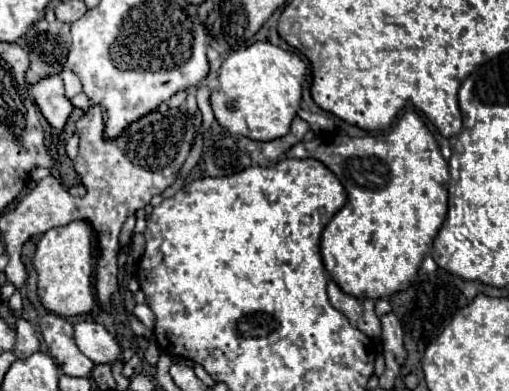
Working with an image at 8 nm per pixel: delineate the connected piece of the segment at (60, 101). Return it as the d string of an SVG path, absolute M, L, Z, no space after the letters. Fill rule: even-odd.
M54 75L54 77L46 77L42 81L38 81L36 85L32 85L32 97L38 105L38 109L42 111L42 115L46 117L46 121L54 127L54 129L62 129L66 119L70 117L74 105L70 103L70 99L64 95L64 81L62 77Z

